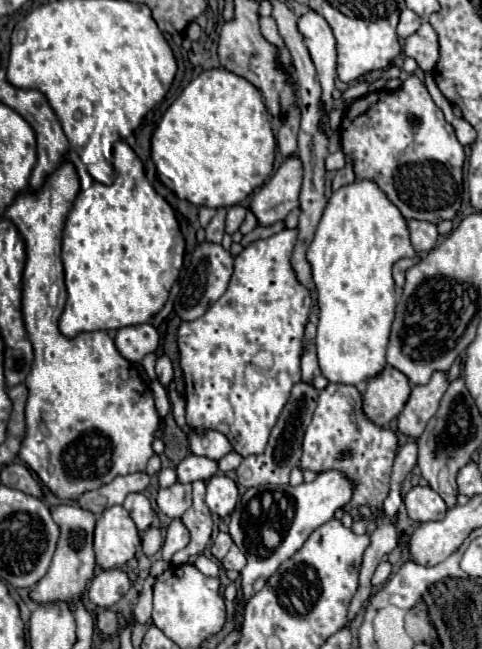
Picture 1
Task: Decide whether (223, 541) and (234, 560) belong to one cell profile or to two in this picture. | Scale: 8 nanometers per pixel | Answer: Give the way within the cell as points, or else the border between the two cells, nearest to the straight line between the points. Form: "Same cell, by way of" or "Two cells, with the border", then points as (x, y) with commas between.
Two cells, with the border (219, 564), (221, 560), (228, 554), (230, 547), (234, 544)

